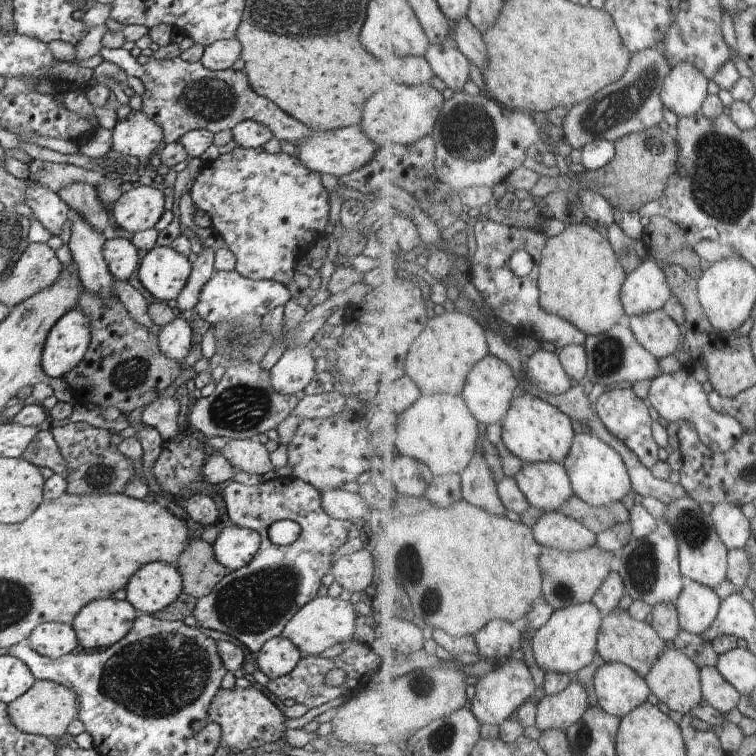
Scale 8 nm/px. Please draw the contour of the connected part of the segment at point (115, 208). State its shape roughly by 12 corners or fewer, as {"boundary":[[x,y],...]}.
{"boundary":[[153,185],[120,195],[110,212],[136,234],[155,228],[166,211]]}

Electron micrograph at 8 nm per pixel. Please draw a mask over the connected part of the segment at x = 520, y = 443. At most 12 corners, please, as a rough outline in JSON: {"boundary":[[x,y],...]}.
{"boundary":[[528,392],[504,423],[506,444],[526,463],[563,463],[574,418]]}

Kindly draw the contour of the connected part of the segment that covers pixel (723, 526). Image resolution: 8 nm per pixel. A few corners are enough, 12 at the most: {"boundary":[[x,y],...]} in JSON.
{"boundary":[[736,503],[712,511],[716,528],[732,549],[748,548],[753,520]]}

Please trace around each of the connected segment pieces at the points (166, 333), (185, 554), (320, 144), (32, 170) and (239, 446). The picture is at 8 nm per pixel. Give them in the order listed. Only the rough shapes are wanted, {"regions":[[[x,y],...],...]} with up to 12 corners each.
{"regions":[[[176,316],[161,326],[157,341],[181,362],[192,346],[190,322]],[[190,540],[176,566],[183,592],[210,594],[231,571],[213,545]],[[360,125],[313,134],[296,147],[311,171],[338,177],[380,148]],[[34,159],[28,173],[57,192],[74,183],[96,187],[107,171]],[[231,439],[220,452],[238,471],[274,470],[257,439]]]}

